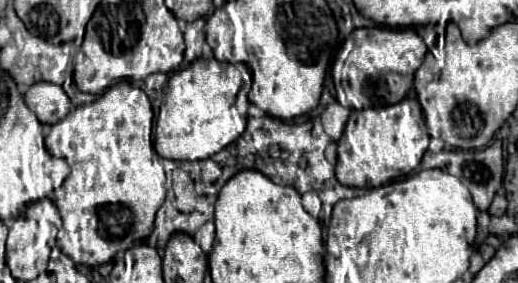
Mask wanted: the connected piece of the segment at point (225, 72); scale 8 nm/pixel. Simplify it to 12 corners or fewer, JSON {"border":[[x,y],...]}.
{"border":[[198,61],[166,87],[153,146],[204,161],[242,135],[246,65]]}

